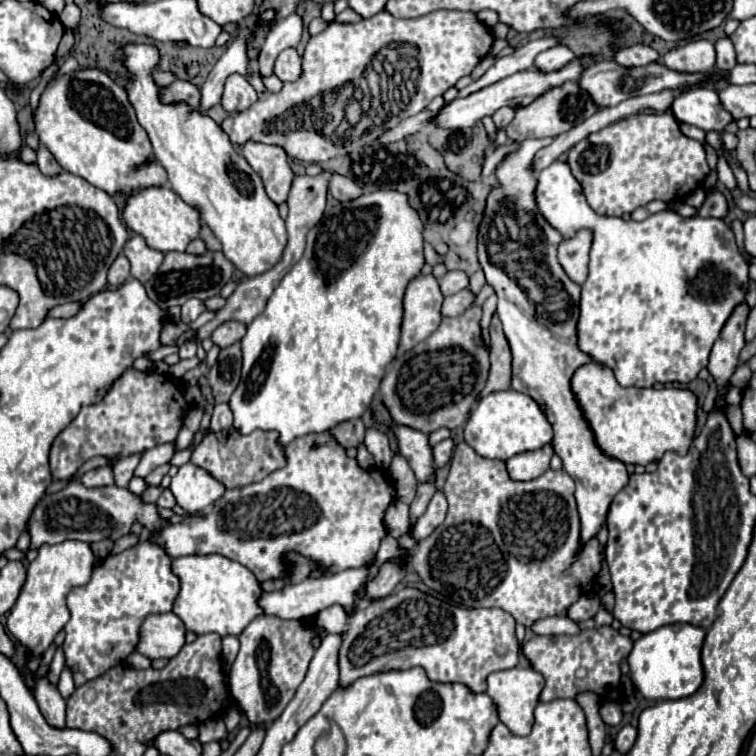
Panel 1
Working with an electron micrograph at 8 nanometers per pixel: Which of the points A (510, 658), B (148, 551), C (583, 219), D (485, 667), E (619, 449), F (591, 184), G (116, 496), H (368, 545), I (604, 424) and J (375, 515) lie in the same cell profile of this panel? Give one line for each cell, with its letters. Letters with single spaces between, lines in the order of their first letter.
A D
B
C
E I
F
G
H J

